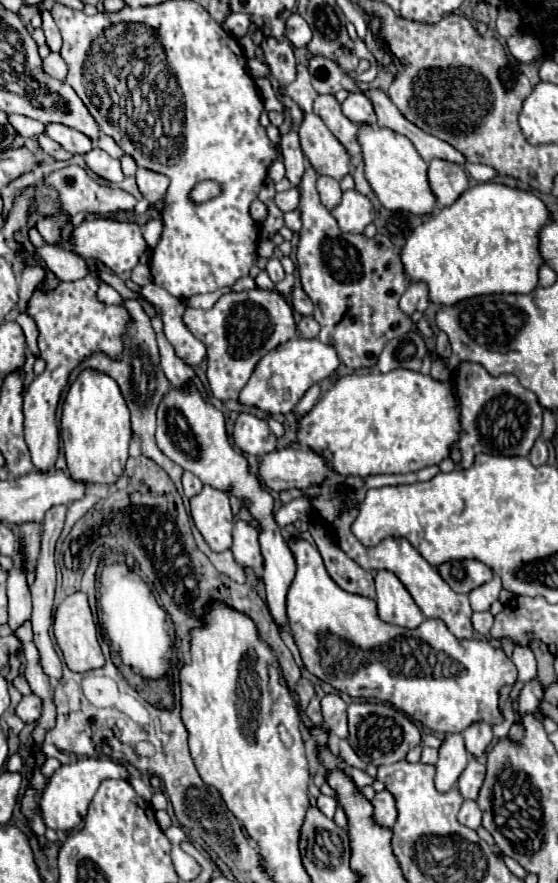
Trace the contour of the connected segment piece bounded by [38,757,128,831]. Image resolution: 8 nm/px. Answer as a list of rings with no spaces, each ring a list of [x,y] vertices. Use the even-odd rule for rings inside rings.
[[[96,757],[80,759],[80,761],[74,761],[74,763],[68,763],[68,765],[62,765],[60,769],[56,769],[54,775],[48,779],[48,785],[44,787],[44,793],[40,793],[40,799],[38,799],[38,807],[42,811],[42,819],[44,819],[46,827],[50,827],[54,831],[74,829],[86,817],[86,811],[88,811],[88,805],[90,805],[94,793],[98,791],[100,783],[108,777],[128,779],[128,771],[122,763],[116,763],[112,759],[96,759]]]

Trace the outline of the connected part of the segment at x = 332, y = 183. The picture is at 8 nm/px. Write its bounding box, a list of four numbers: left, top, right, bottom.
[316,177,342,211]

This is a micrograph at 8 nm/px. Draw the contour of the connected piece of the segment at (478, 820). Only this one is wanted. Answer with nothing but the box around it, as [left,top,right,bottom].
[458,801,482,829]

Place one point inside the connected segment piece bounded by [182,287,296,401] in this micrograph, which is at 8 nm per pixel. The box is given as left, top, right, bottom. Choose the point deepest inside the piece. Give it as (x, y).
(242, 327)

